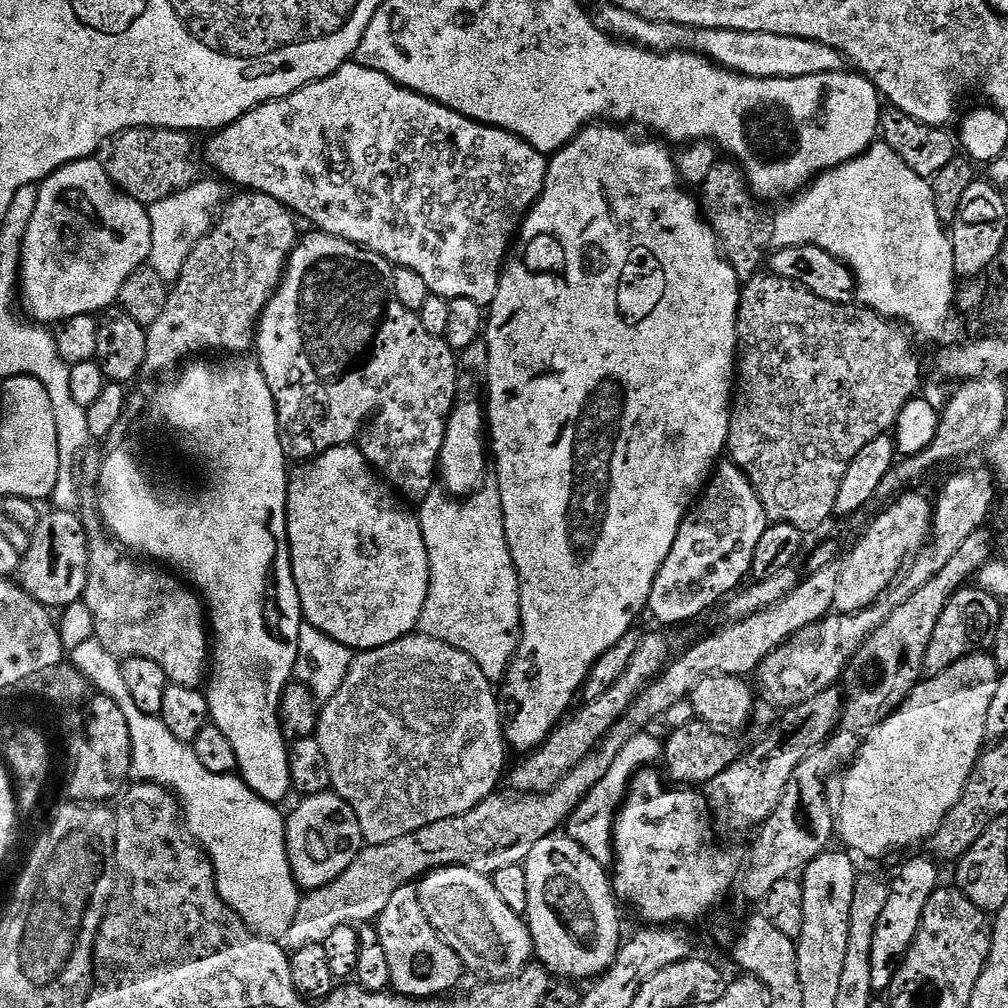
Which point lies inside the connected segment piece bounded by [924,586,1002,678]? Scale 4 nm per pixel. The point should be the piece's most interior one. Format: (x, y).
(968, 624)

